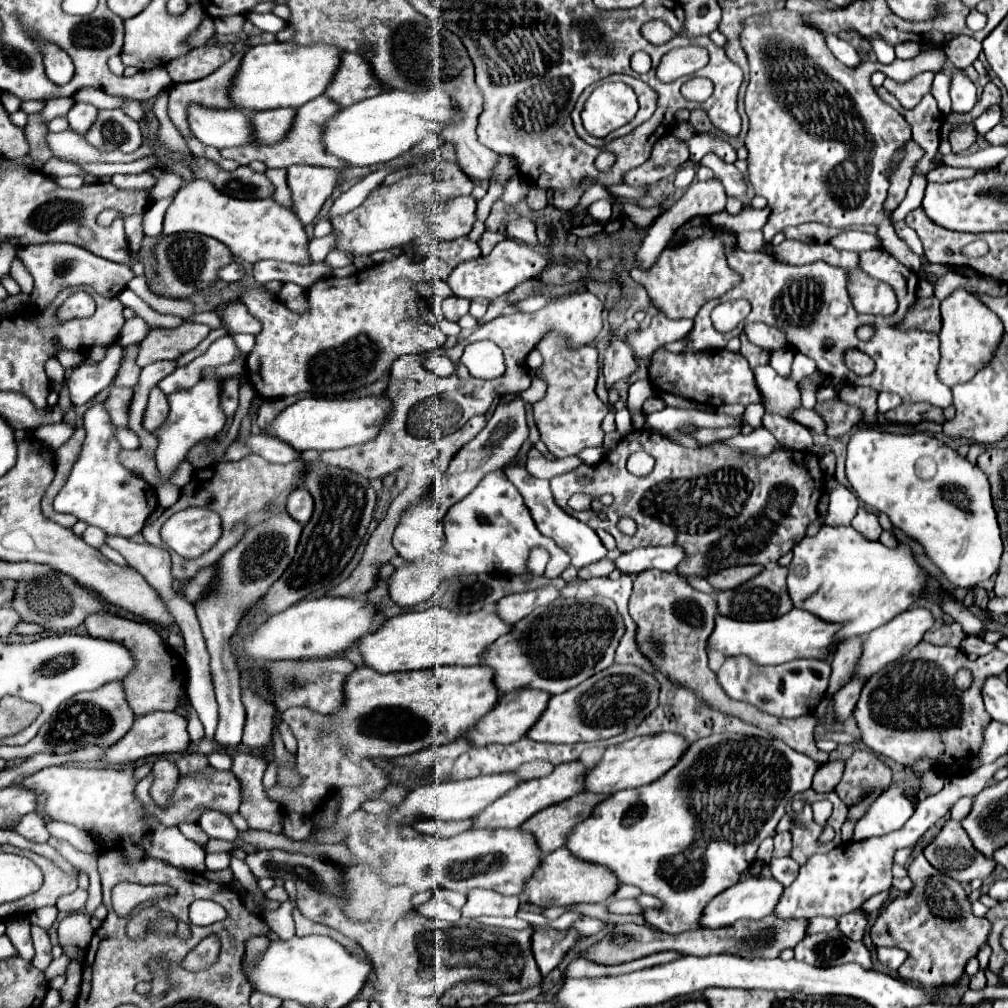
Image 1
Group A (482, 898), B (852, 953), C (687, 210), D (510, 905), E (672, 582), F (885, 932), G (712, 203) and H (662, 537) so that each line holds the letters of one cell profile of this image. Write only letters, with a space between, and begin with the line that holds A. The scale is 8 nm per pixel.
A D
B
C G
E
F
H

